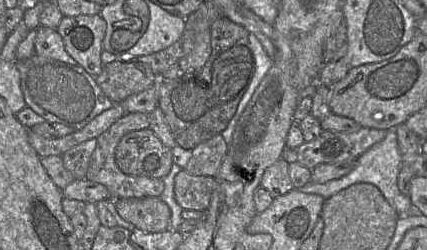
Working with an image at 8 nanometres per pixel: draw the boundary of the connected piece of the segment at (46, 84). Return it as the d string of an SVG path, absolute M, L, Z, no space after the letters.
M34 54L17 61L20 87L26 106L50 123L60 123L78 131L114 103L97 85L93 76L80 65L71 65Z

